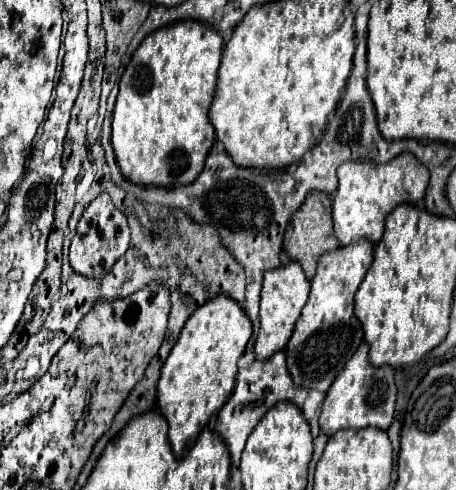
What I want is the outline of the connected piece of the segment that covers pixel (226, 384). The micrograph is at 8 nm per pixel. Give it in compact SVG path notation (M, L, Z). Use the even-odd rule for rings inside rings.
M218 295L198 307L182 327L178 341L162 365L156 393L158 409L168 421L172 451L178 457L188 453L202 427L206 427L210 417L218 413L230 397L238 371L236 363L242 357L250 337L252 323L248 315L234 299L226 295Z

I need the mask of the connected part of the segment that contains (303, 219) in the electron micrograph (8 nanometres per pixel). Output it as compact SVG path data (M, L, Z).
M312 191L304 205L300 207L300 211L296 211L296 215L290 219L288 227L286 227L286 235L284 235L284 251L288 253L288 257L292 261L298 261L306 273L308 279L314 277L316 273L316 265L318 265L318 259L322 253L326 251L332 251L340 247L338 239L334 237L334 231L332 231L332 199L328 193L322 193L322 191Z

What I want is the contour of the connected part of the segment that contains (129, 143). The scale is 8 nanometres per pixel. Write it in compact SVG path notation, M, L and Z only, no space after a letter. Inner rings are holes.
M184 19L150 33L132 55L122 79L112 115L112 147L122 175L140 187L180 187L192 183L214 145L214 127L208 119L216 73L222 57L222 37L200 21Z

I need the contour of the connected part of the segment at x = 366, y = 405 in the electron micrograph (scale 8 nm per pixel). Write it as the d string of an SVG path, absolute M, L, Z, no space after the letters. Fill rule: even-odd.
M360 343L358 351L340 371L336 381L326 393L322 403L322 411L318 417L318 425L324 435L332 437L342 429L364 429L364 427L378 427L386 431L394 419L394 405L396 405L396 385L394 385L394 371L392 367L372 367L368 359L368 343Z

